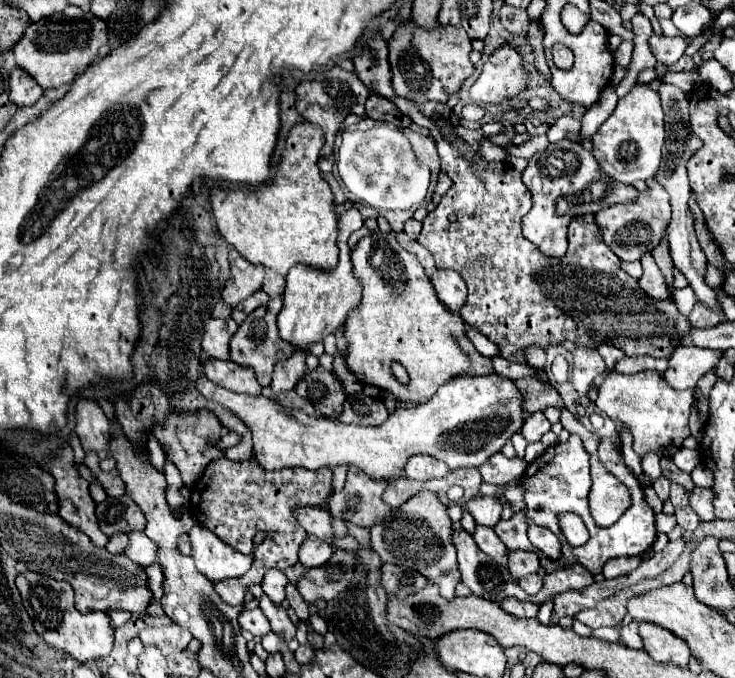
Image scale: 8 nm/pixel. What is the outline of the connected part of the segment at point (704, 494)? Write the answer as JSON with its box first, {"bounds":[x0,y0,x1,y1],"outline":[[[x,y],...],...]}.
{"bounds":[688,488,715,521],"outline":[[[694,488],[688,492],[688,498],[693,510],[703,521],[710,521],[715,518],[714,514],[714,492],[708,488]]]}

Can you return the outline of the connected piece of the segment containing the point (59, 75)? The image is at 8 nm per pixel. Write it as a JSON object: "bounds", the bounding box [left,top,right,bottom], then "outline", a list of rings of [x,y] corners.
{"bounds":[12,4,106,90],"outline":[[[70,4],[60,16],[42,18],[30,24],[24,38],[18,42],[18,46],[14,46],[12,52],[16,56],[16,64],[46,90],[70,84],[92,64],[96,52],[106,44],[106,40],[106,22]]]}

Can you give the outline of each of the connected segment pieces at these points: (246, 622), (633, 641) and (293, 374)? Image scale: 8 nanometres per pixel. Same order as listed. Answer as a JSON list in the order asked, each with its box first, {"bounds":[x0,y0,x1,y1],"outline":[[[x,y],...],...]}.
[{"bounds":[238,608,270,640],"outline":[[[260,608],[242,612],[240,618],[238,618],[238,624],[240,624],[240,628],[248,630],[248,632],[250,632],[254,638],[258,638],[258,640],[260,640],[264,634],[270,632],[270,622],[268,622],[268,618],[262,614]]]},{"bounds":[618,622,642,648],"outline":[[[630,622],[628,626],[622,626],[622,628],[618,628],[620,630],[620,640],[626,644],[626,646],[630,646],[630,648],[642,648],[642,638],[640,638],[640,634],[638,634],[638,626],[640,626],[640,622]]]},{"bounds":[270,352,306,392],"outline":[[[294,352],[290,358],[276,362],[274,372],[272,372],[272,384],[270,390],[274,392],[282,392],[282,390],[292,390],[298,382],[298,378],[302,378],[302,374],[306,372],[306,354]]]}]

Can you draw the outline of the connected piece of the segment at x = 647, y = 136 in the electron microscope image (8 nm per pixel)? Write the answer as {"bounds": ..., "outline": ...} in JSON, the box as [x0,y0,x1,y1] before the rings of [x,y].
{"bounds":[592,84,664,184],"outline":[[[636,84],[624,98],[618,100],[612,116],[592,136],[592,154],[602,170],[616,182],[632,184],[636,180],[654,178],[660,166],[660,150],[664,144],[664,112],[660,94],[646,84]]]}

